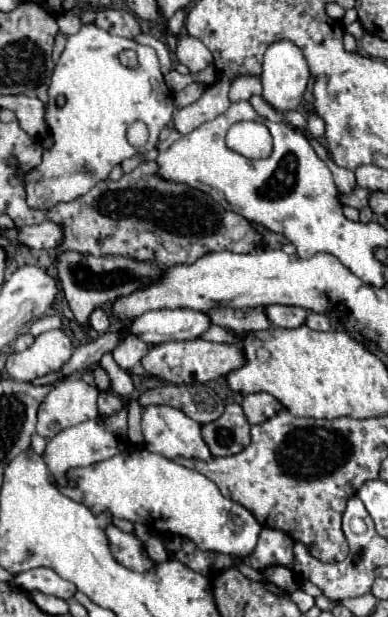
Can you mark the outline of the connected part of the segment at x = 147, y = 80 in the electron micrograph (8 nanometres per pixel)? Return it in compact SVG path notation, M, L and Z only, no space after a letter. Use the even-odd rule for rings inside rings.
M95 24L81 26L77 34L67 38L65 50L51 76L45 122L53 132L53 146L43 148L41 164L25 174L27 206L45 210L45 202L49 208L87 194L97 182L107 180L111 170L125 158L151 151L161 130L171 122L173 108L173 94L163 82L153 48L141 46L129 38L113 36ZM125 48L137 52L137 68L127 68L119 62L117 54ZM57 96L67 98L63 108L55 106ZM135 120L141 120L151 128L146 150L133 148L125 138L129 124Z

